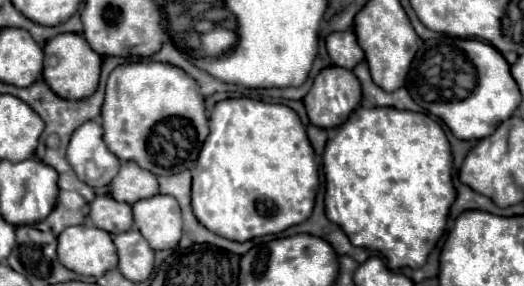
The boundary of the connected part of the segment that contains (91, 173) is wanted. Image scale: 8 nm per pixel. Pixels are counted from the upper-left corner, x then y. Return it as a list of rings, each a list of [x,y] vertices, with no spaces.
[[[95,121],[83,123],[67,147],[67,161],[77,177],[91,187],[105,187],[117,175],[119,159],[105,147],[103,129]]]

